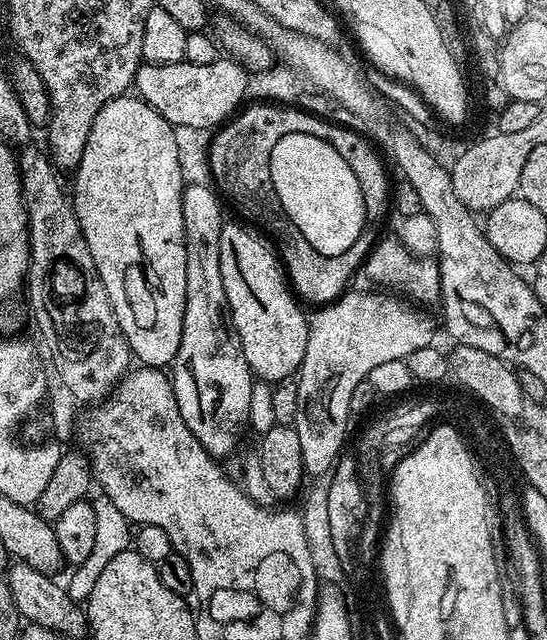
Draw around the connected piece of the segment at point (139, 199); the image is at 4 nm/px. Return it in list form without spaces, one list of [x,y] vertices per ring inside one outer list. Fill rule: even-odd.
[[[124,96],[109,100],[109,104],[105,104],[105,108],[101,108],[101,112],[97,112],[97,120],[93,120],[93,124],[89,128],[89,140],[85,144],[85,152],[81,156],[79,166],[73,172],[73,178],[75,178],[75,194],[73,190],[75,215],[81,224],[85,244],[89,244],[89,256],[93,256],[93,264],[97,264],[101,284],[105,284],[105,292],[113,304],[117,324],[129,344],[132,355],[142,365],[156,368],[167,368],[174,363],[177,348],[181,344],[181,328],[185,320],[185,220],[181,216],[181,200],[185,183],[181,161],[178,160],[174,130],[175,127],[168,124],[165,116],[161,116],[161,112],[157,112],[148,102],[143,101],[138,96]]]

